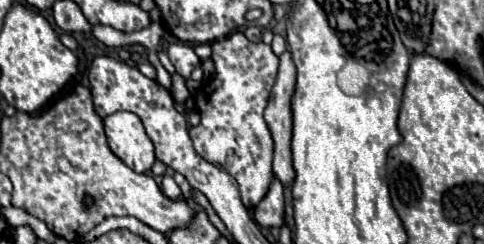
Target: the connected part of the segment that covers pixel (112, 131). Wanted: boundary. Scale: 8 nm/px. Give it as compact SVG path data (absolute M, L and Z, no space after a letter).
M114 112L104 118L104 130L112 152L134 172L148 172L154 164L154 146L134 112Z

